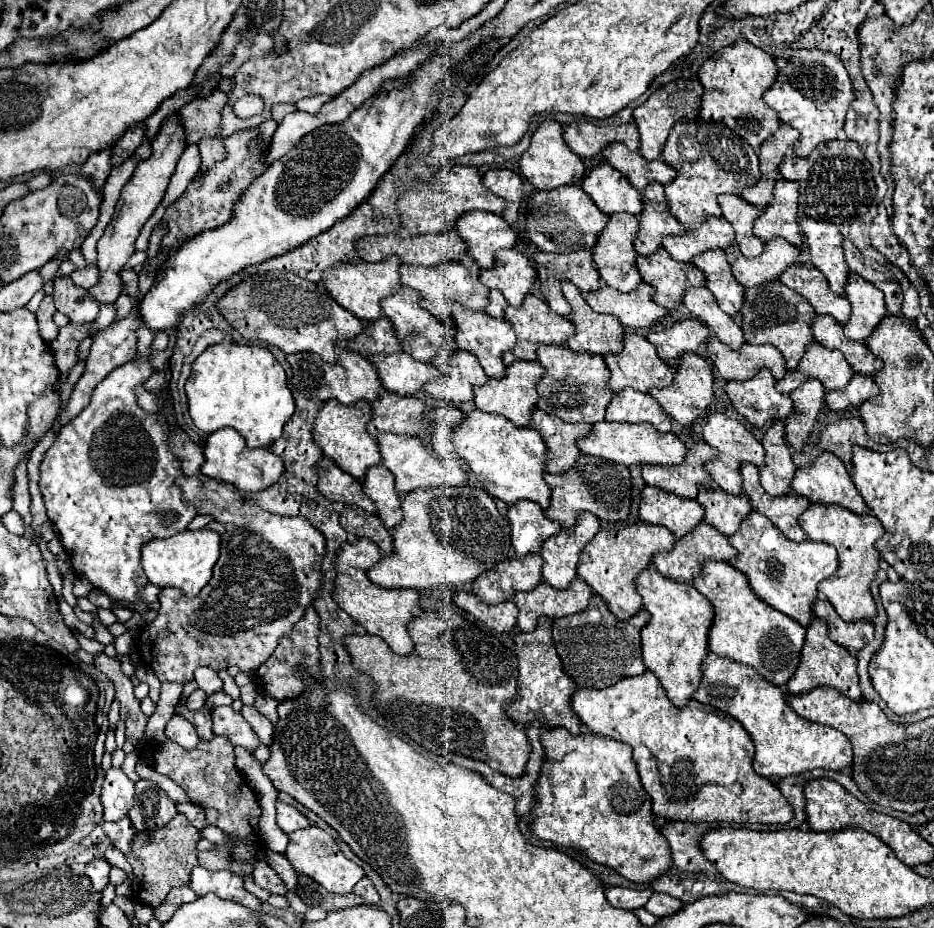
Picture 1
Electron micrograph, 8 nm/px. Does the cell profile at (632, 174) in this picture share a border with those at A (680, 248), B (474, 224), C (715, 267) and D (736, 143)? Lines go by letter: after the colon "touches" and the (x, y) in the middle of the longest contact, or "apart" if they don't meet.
A: apart
B: apart
C: apart
D: touches (672, 167)

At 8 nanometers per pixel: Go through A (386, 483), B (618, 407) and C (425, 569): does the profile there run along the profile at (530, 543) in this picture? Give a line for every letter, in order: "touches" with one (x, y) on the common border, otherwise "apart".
A: apart
B: apart
C: touches (510, 530)

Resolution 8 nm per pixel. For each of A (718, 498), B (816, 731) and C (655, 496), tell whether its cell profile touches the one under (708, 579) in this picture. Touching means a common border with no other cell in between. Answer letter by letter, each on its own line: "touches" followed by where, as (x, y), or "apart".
A: apart
B: touches (749, 666)
C: apart

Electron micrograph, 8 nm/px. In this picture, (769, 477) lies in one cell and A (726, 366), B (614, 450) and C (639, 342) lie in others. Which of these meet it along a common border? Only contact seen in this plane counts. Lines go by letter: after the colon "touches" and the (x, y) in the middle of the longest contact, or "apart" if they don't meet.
A: apart
B: apart
C: apart

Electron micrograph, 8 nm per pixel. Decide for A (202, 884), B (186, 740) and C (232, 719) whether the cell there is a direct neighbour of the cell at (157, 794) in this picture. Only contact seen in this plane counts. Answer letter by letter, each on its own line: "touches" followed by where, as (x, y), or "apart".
A: apart
B: apart
C: apart

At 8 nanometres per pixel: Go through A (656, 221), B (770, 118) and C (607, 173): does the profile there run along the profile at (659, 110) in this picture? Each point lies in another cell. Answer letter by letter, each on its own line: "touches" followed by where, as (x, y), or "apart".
A: apart
B: touches (701, 97)
C: apart

